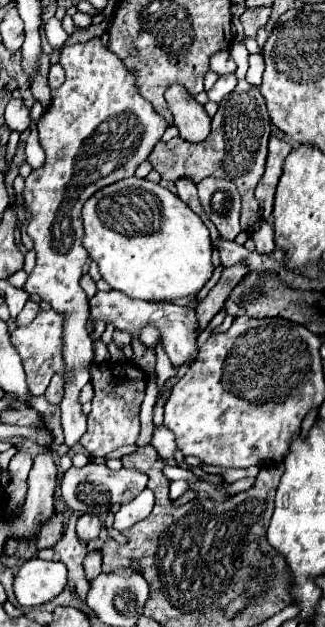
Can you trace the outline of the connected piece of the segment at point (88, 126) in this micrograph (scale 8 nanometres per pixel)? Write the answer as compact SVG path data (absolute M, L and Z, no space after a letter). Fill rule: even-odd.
M99 37L77 45L65 45L59 63L63 65L67 79L57 91L51 91L51 107L39 123L39 145L43 147L47 161L25 179L25 205L33 215L27 235L35 243L37 263L23 289L27 293L37 293L41 301L47 301L53 311L65 317L63 359L67 379L59 407L65 443L71 447L79 443L87 429L79 393L83 385L89 383L89 369L93 365L93 343L85 327L89 305L87 295L79 285L83 265L89 259L83 247L85 231L81 207L103 187L133 177L135 169L147 159L151 147L161 139L167 123L137 91L135 73L129 71Z

